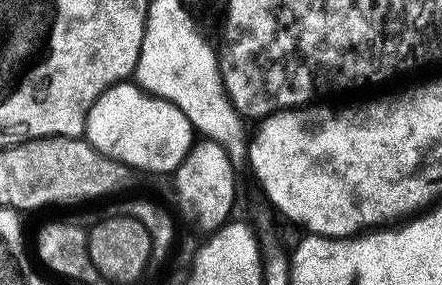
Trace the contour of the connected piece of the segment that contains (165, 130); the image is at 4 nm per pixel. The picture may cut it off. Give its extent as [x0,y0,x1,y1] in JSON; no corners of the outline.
[85,82,195,174]

